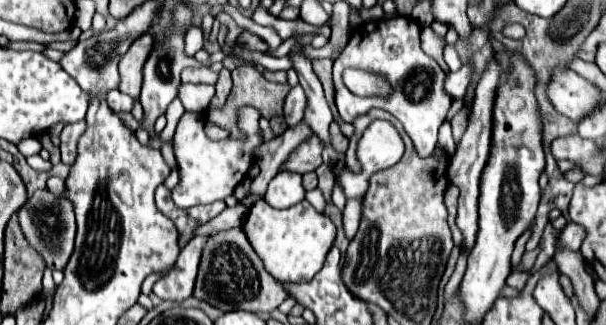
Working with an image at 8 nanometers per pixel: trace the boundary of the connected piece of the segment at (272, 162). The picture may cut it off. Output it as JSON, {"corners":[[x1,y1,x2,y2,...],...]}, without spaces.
{"corners":[[293,126,287,128,279,138,273,138,271,142,263,142,261,146,254,151,254,159,261,168,259,178,253,180,251,184,251,192,249,194,263,194,269,180,279,172,281,162,289,156,289,150,293,150,293,146,297,146,297,142,301,142,301,138,309,138,309,126]]}

